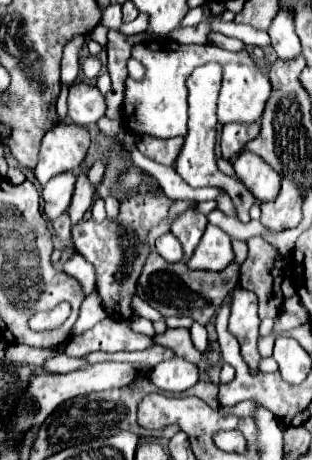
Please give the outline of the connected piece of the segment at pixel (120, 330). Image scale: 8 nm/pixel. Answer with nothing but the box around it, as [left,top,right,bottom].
[64,318,154,358]

